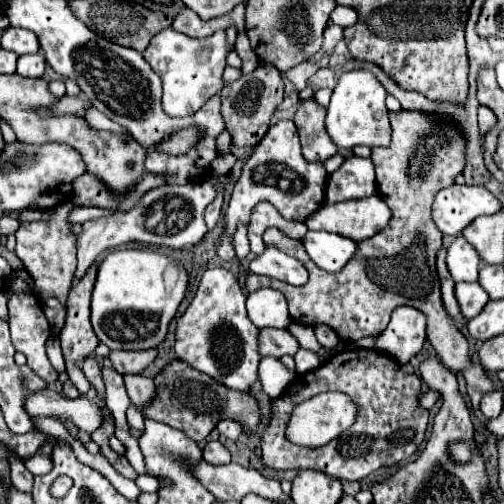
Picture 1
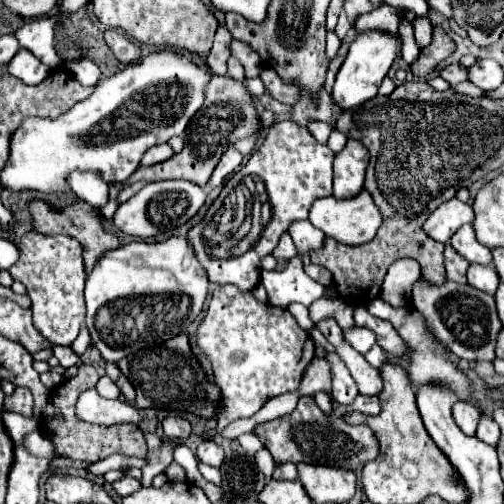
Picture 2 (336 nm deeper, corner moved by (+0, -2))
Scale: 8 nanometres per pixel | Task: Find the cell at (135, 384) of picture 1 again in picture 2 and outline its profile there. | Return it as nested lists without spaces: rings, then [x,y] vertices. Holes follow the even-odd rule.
[[[168,415],[164,421],[162,421],[162,429],[164,429],[164,435],[168,439],[186,439],[190,437],[192,433],[192,427],[186,419],[178,417],[178,415]]]

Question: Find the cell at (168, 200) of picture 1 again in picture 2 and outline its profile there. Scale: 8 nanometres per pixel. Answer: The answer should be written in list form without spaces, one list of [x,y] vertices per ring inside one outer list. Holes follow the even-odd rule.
[[[158,181],[148,183],[142,191],[138,191],[132,199],[122,203],[112,219],[114,227],[134,235],[134,237],[154,237],[158,233],[172,231],[180,225],[184,225],[206,201],[206,189],[190,183],[190,181]]]

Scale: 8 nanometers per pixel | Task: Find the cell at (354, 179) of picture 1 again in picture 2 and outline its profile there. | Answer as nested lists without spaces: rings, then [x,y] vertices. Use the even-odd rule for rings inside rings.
[[[348,139],[346,147],[334,157],[334,197],[348,199],[362,191],[368,159],[368,149],[356,139]]]

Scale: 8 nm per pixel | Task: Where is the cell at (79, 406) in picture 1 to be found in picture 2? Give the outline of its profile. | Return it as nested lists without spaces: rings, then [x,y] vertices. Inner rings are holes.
[[[166,439],[164,445],[158,451],[148,453],[148,457],[146,457],[148,465],[145,465],[142,469],[142,479],[140,481],[142,487],[151,487],[154,475],[158,475],[158,471],[166,471],[166,467],[172,463],[172,449],[174,447],[176,447],[176,443]]]

